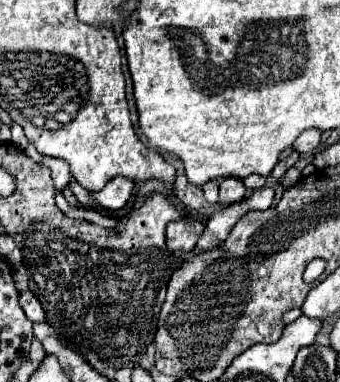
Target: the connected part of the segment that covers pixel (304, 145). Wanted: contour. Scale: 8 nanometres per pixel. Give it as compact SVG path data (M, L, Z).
M306 130L306 132L302 132L302 134L294 140L292 148L294 148L296 152L300 152L300 154L306 154L306 152L316 150L318 144L320 144L320 132L318 132L318 130Z

